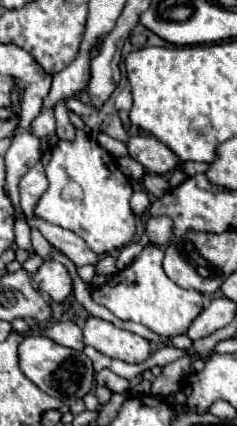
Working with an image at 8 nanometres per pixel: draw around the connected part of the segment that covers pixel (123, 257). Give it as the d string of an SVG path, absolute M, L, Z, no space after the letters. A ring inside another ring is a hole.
M145 233L140 242L130 243L130 245L126 245L124 249L120 249L119 254L117 256L117 269L122 270L125 267L128 267L136 257L138 257L138 253L142 251L142 247L145 247L149 244L149 238Z

